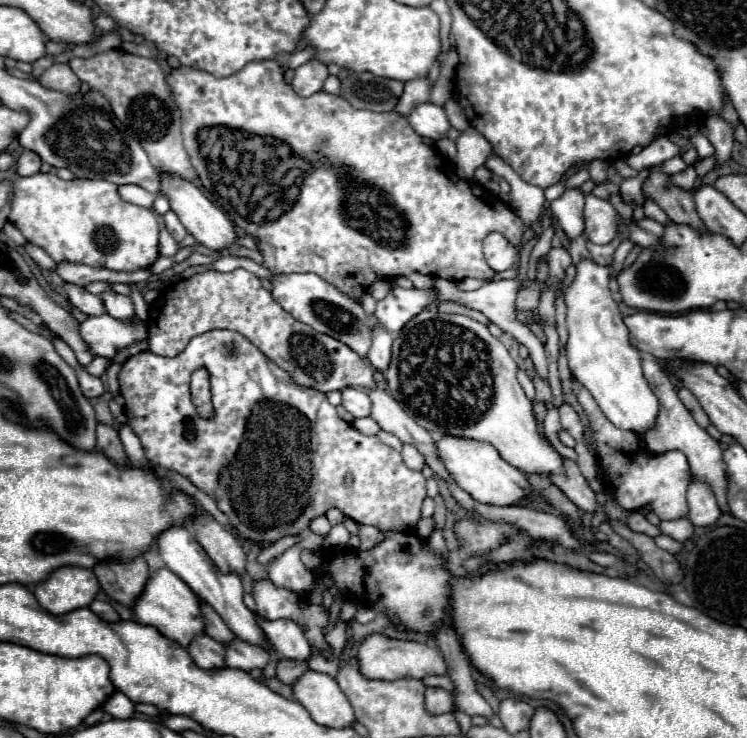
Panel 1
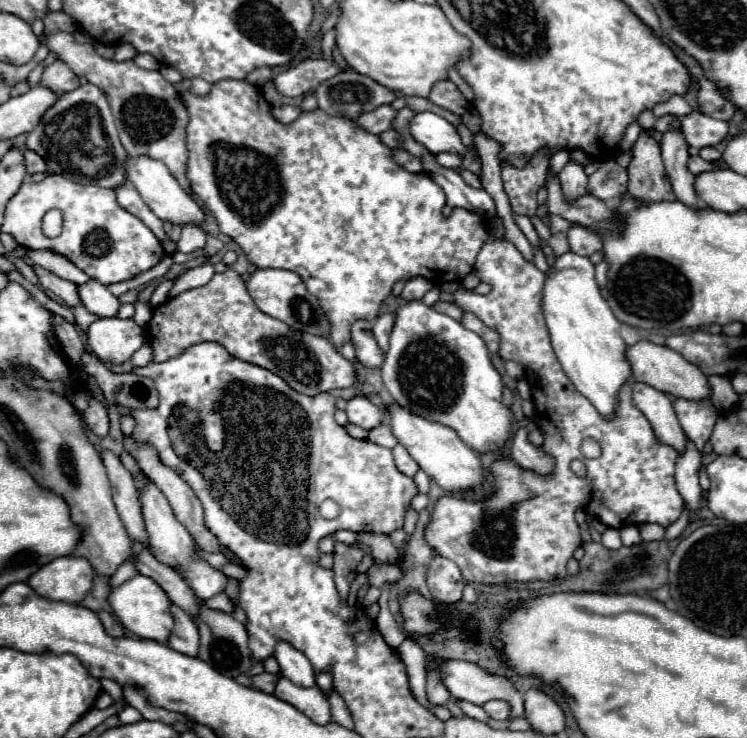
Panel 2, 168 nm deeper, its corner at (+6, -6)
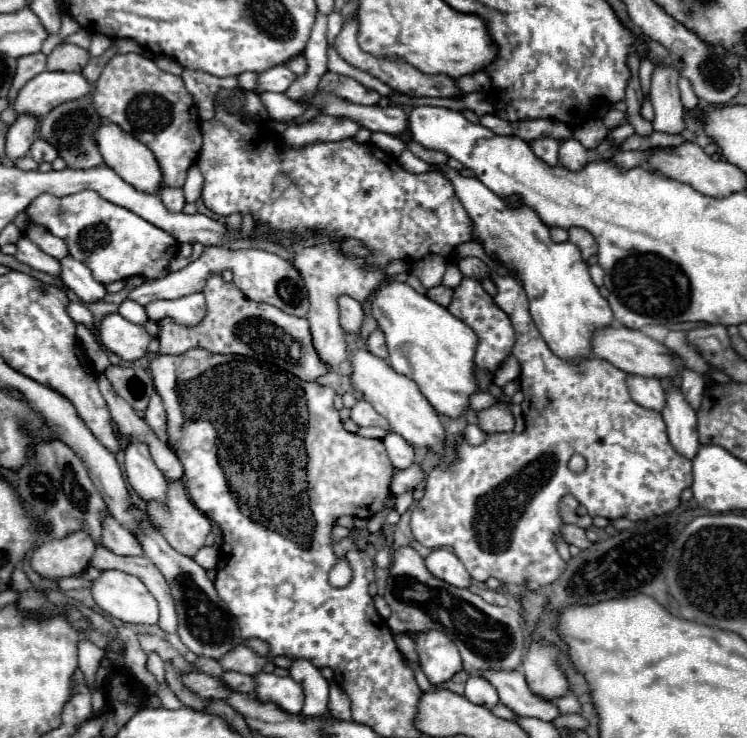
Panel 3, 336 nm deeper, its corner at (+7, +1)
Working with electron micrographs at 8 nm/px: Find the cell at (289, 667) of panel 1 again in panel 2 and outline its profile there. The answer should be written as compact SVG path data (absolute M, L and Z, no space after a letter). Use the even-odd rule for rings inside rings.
M263 672L263 674L259 674L259 676L253 678L253 688L259 688L261 692L273 694L279 678L281 678L281 674L269 674L269 672Z

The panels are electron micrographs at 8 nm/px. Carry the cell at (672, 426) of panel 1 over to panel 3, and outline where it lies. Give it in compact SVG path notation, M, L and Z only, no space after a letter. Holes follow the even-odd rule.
M628 375L626 385L628 385L628 391L630 391L630 397L638 405L642 405L646 409L662 411L662 407L666 403L666 393L660 385L660 379L642 377L642 375Z

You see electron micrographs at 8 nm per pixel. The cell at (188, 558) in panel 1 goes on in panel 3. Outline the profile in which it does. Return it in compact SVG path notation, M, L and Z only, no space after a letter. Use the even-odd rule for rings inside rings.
M128 443L126 449L126 477L130 487L142 501L166 501L166 477L150 457L146 443Z

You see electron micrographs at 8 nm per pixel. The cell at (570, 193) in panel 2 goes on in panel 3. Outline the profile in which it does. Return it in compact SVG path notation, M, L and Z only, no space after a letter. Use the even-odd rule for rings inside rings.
M564 139L564 141L560 141L558 161L560 161L560 165L564 165L568 169L578 171L578 169L582 169L582 165L588 163L588 149L576 139Z

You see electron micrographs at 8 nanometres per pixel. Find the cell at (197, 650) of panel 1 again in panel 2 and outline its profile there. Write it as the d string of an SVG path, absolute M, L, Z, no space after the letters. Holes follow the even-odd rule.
M171 606L171 612L175 618L175 628L173 628L169 646L185 656L195 658L199 654L199 628L197 628L197 624L181 608Z

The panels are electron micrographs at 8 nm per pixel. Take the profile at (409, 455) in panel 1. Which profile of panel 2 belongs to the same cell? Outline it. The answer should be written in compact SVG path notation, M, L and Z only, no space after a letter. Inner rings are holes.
M397 444L393 448L393 458L397 468L405 474L405 476L415 476L419 472L419 464L415 464L415 460L411 458L411 454L407 452L407 448L403 448L403 444Z

